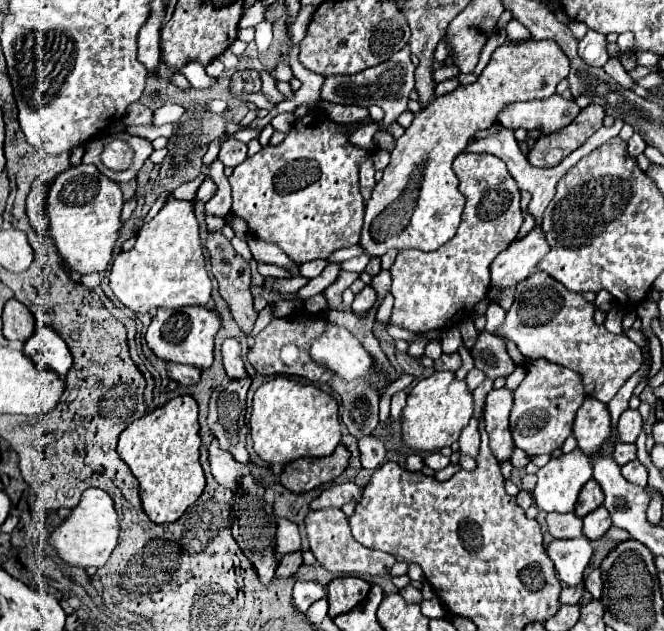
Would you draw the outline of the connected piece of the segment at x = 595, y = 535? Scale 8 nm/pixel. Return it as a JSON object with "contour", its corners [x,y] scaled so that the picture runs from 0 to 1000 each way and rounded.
{"contour":[[[904,800],[901,807],[895,807],[892,813],[886,813],[880,823],[880,848],[886,854],[904,854],[916,838],[922,834],[919,813],[910,800]]]}

